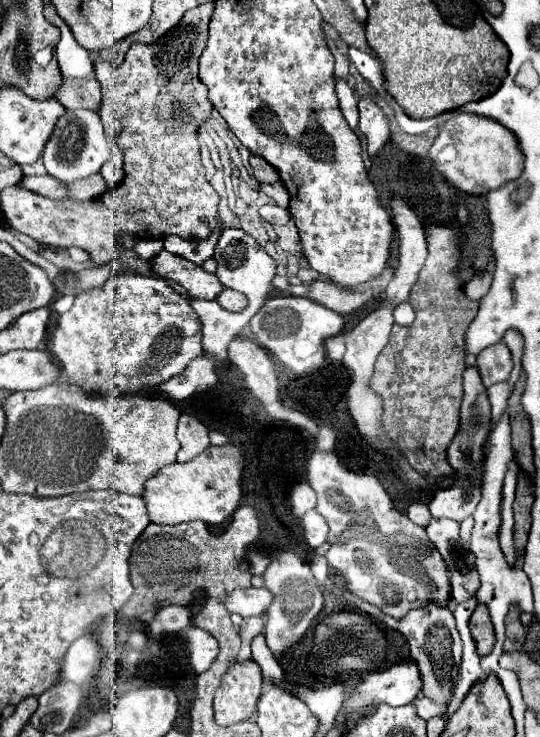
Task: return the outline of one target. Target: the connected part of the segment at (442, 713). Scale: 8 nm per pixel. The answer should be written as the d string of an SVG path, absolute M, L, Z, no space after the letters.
M416 699L414 701L414 705L416 705L416 709L418 709L418 715L422 717L422 719L430 719L430 717L444 717L444 719L448 719L448 707L444 707L442 703L432 703L432 699Z

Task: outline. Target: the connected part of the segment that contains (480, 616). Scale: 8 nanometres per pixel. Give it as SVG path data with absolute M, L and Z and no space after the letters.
M484 603L476 605L476 609L470 617L470 631L476 641L478 655L488 655L488 651L492 651L492 647L494 647L496 637L494 637L492 619L488 615L488 607L484 607Z

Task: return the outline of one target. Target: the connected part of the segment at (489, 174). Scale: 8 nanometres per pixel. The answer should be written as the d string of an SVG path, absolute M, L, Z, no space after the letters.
M458 113L448 119L440 127L428 157L432 159L436 171L440 171L454 187L470 195L486 195L506 181L518 179L524 169L524 155L516 135L502 123L476 113Z

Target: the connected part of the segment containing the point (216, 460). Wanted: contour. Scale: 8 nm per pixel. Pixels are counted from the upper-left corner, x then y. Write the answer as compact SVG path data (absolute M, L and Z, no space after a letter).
M232 443L222 447L210 445L188 463L166 465L162 471L158 471L158 475L148 479L146 485L144 501L150 513L150 521L162 525L176 525L198 519L208 525L220 525L236 511L240 503L244 465L246 463L240 449Z

